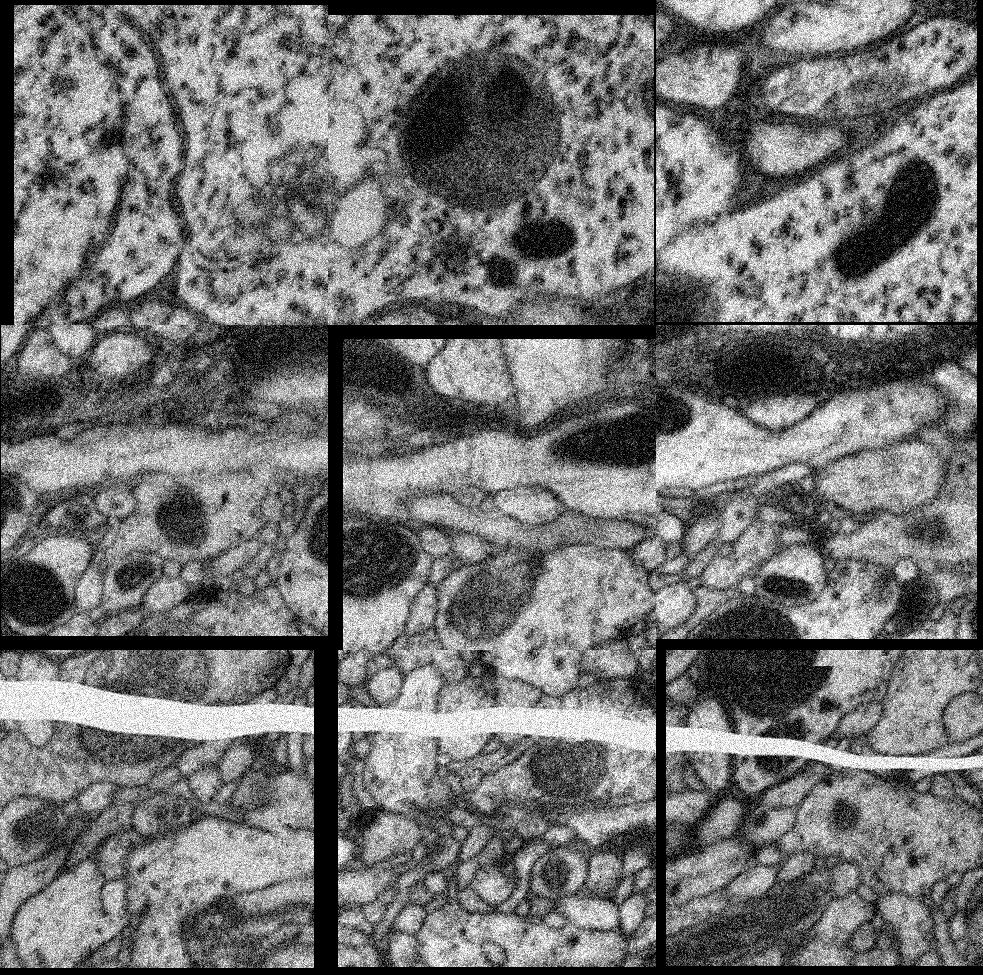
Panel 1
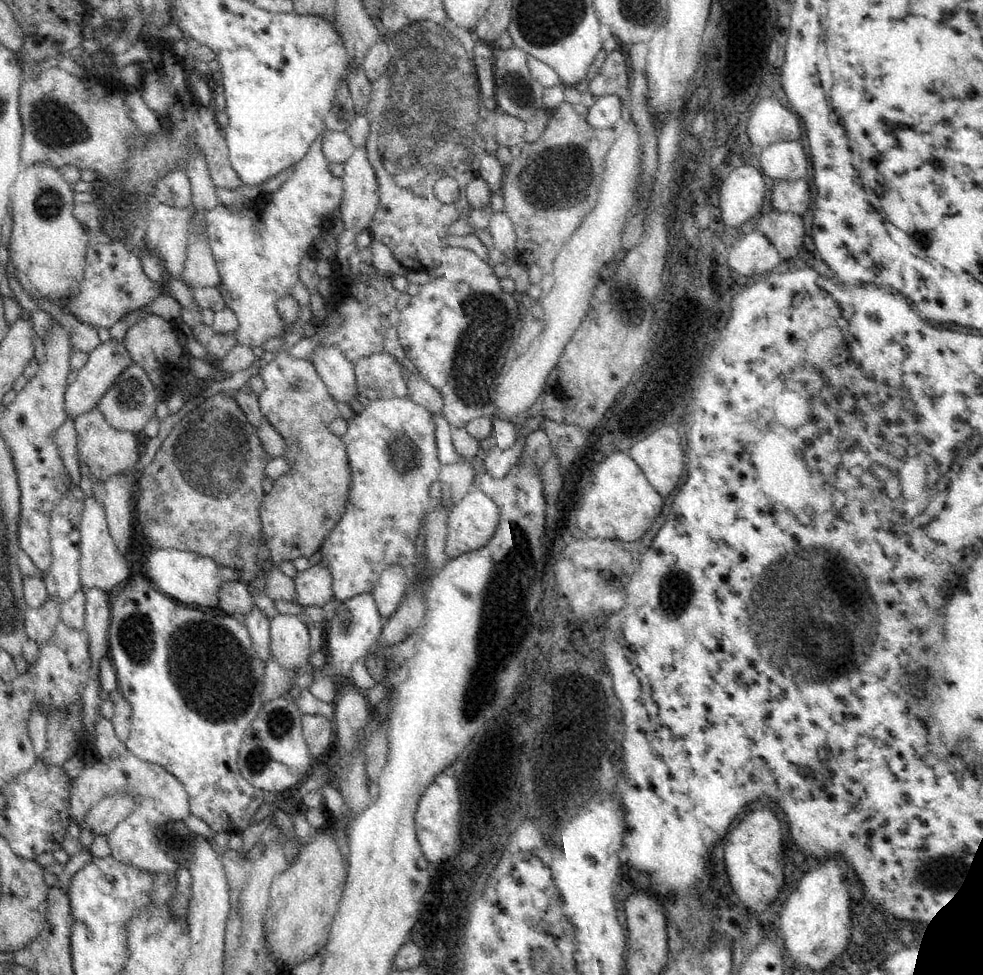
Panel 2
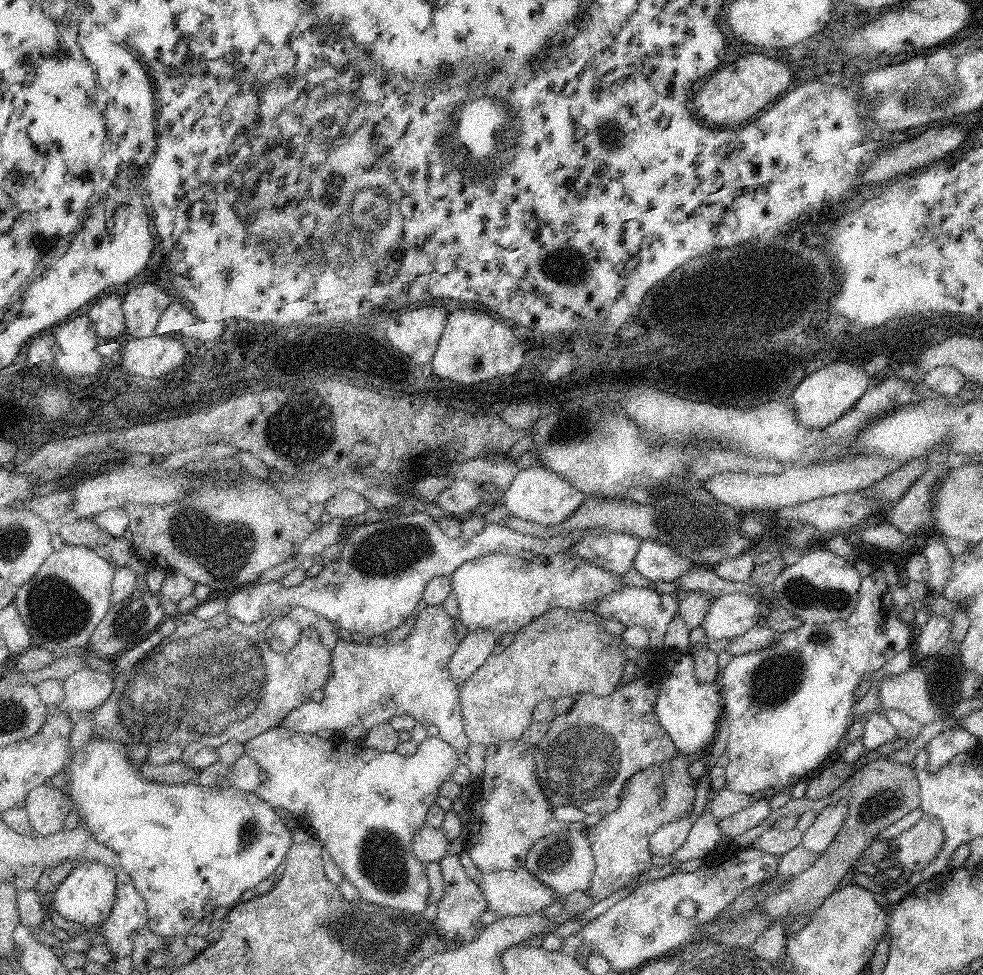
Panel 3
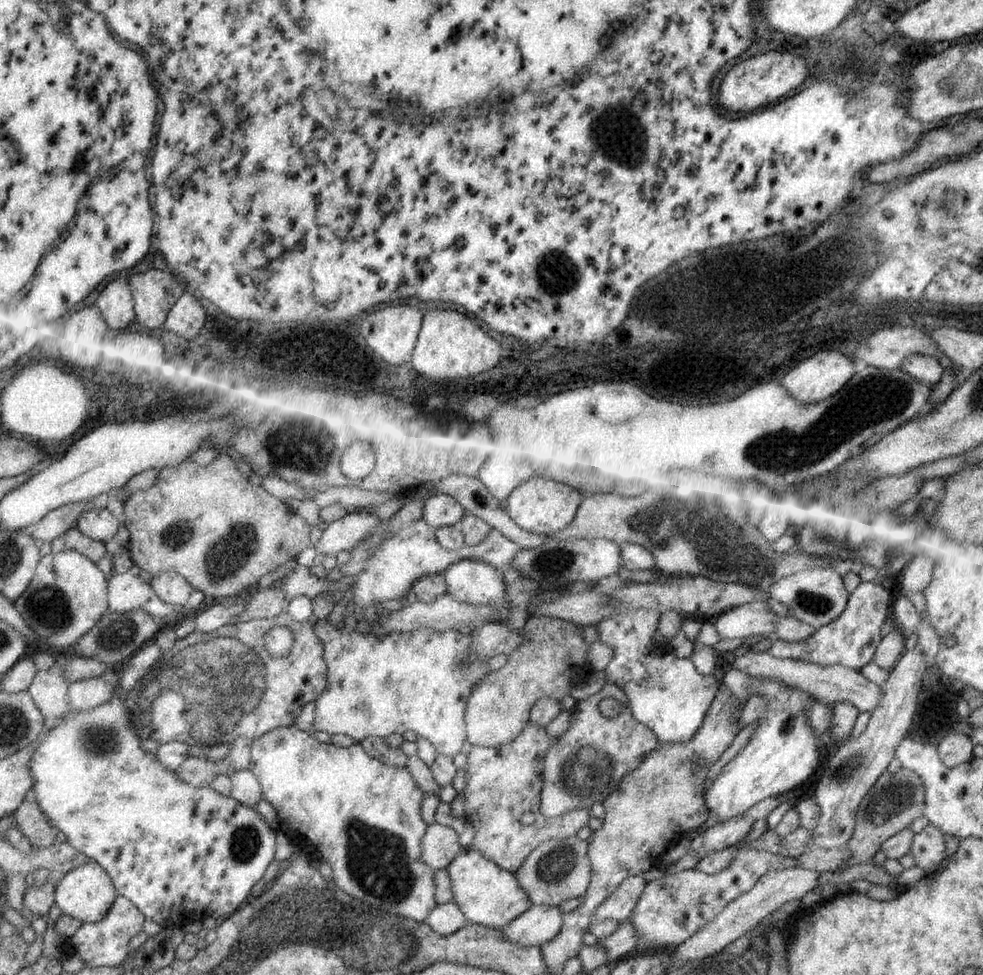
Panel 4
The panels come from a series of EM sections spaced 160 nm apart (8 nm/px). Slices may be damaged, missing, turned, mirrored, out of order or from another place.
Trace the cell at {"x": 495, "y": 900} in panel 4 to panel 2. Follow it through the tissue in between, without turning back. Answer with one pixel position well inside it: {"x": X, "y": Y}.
{"x": 108, "y": 360}

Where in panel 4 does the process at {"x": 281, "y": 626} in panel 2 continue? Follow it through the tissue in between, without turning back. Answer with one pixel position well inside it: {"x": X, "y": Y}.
{"x": 741, "y": 623}

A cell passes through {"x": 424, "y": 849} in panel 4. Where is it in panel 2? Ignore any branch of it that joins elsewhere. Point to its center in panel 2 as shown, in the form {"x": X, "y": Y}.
{"x": 199, "y": 270}

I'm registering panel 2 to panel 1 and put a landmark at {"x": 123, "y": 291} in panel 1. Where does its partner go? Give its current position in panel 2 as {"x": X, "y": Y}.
{"x": 817, "y": 211}

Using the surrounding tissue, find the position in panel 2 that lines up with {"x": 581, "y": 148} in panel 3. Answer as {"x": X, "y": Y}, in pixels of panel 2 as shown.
{"x": 764, "y": 705}

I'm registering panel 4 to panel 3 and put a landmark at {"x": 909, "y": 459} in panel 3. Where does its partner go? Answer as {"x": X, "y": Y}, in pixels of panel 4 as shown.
{"x": 886, "y": 461}

